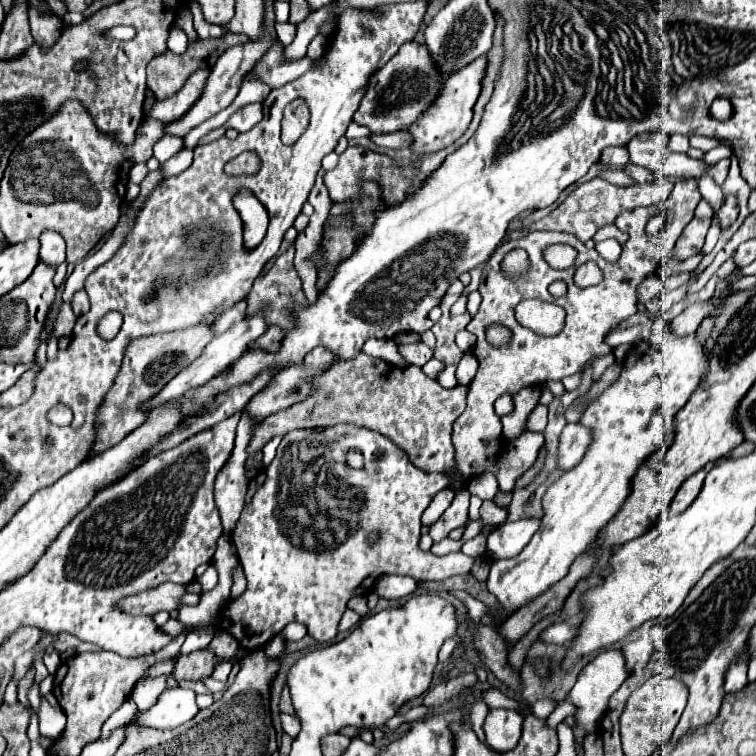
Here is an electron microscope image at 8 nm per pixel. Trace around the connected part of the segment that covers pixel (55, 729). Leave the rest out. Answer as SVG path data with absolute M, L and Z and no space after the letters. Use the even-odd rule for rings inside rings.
M40 694L40 708L36 714L40 720L40 734L52 740L60 738L60 734L64 732L64 724L66 724L66 716L62 714L62 710L58 706L50 706L46 698Z

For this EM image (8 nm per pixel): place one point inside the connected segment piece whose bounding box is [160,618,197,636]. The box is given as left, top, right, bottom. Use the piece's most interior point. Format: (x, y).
(173, 627)

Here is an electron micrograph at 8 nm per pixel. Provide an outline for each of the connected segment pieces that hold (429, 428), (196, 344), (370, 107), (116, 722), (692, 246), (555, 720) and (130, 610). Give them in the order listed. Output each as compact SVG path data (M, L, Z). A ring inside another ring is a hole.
M358 354L348 362L336 362L332 370L324 372L316 380L316 384L320 390L314 396L294 404L288 410L270 414L256 426L248 446L248 478L252 476L252 454L274 436L284 436L290 430L302 428L324 430L328 426L336 426L342 422L364 426L390 438L392 442L396 442L396 446L400 446L400 450L408 454L410 462L424 472L452 470L452 466L456 466L450 434L454 420L466 408L466 386L458 384L456 388L446 390L438 382L430 380L418 366L398 368L366 354ZM382 374L386 374L386 378Z
M196 324L178 332L166 332L166 334L154 334L148 338L136 338L130 342L128 350L124 352L122 368L116 376L116 382L112 384L112 390L104 396L104 402L100 404L100 410L96 414L96 442L92 444L90 454L96 450L108 450L108 446L116 446L124 434L130 434L144 422L144 412L140 406L152 398L158 390L162 390L168 380L172 380L180 370L190 366L202 352L204 346L214 338L214 324Z
M406 42L384 68L372 74L370 86L360 102L360 108L354 114L354 122L366 126L374 134L408 130L410 124L438 96L442 82L444 78L436 70L426 46L418 46L416 42Z
M131 697L128 699L104 723L99 739L108 738L115 729L127 725L134 720L137 714L137 706Z
M694 218L686 226L684 234L678 238L678 242L676 242L670 258L674 258L674 260L686 260L686 258L694 256L702 248L708 228L710 228L710 218Z
M566 698L552 714L550 714L550 718L548 718L548 726L552 726L552 728L556 728L566 716L574 716L576 714L576 706L570 702L570 698Z
M166 582L154 590L146 590L128 598L120 600L120 610L124 610L126 614L132 616L140 616L140 614L156 614L160 610L178 610L180 604L180 596L186 594L184 586Z

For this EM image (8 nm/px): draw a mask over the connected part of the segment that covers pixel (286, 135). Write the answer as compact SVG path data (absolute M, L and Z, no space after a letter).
M293 101L283 111L281 140L292 145L303 134L309 123L309 109L304 102Z

